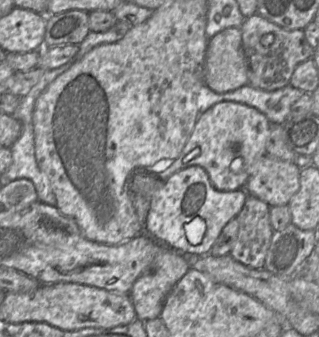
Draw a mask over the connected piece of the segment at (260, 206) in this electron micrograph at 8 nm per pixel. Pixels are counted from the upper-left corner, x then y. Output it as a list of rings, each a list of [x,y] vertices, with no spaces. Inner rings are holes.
[[[248,194],[237,215],[239,230],[230,256],[253,269],[264,268],[274,229],[270,223],[270,206]]]

